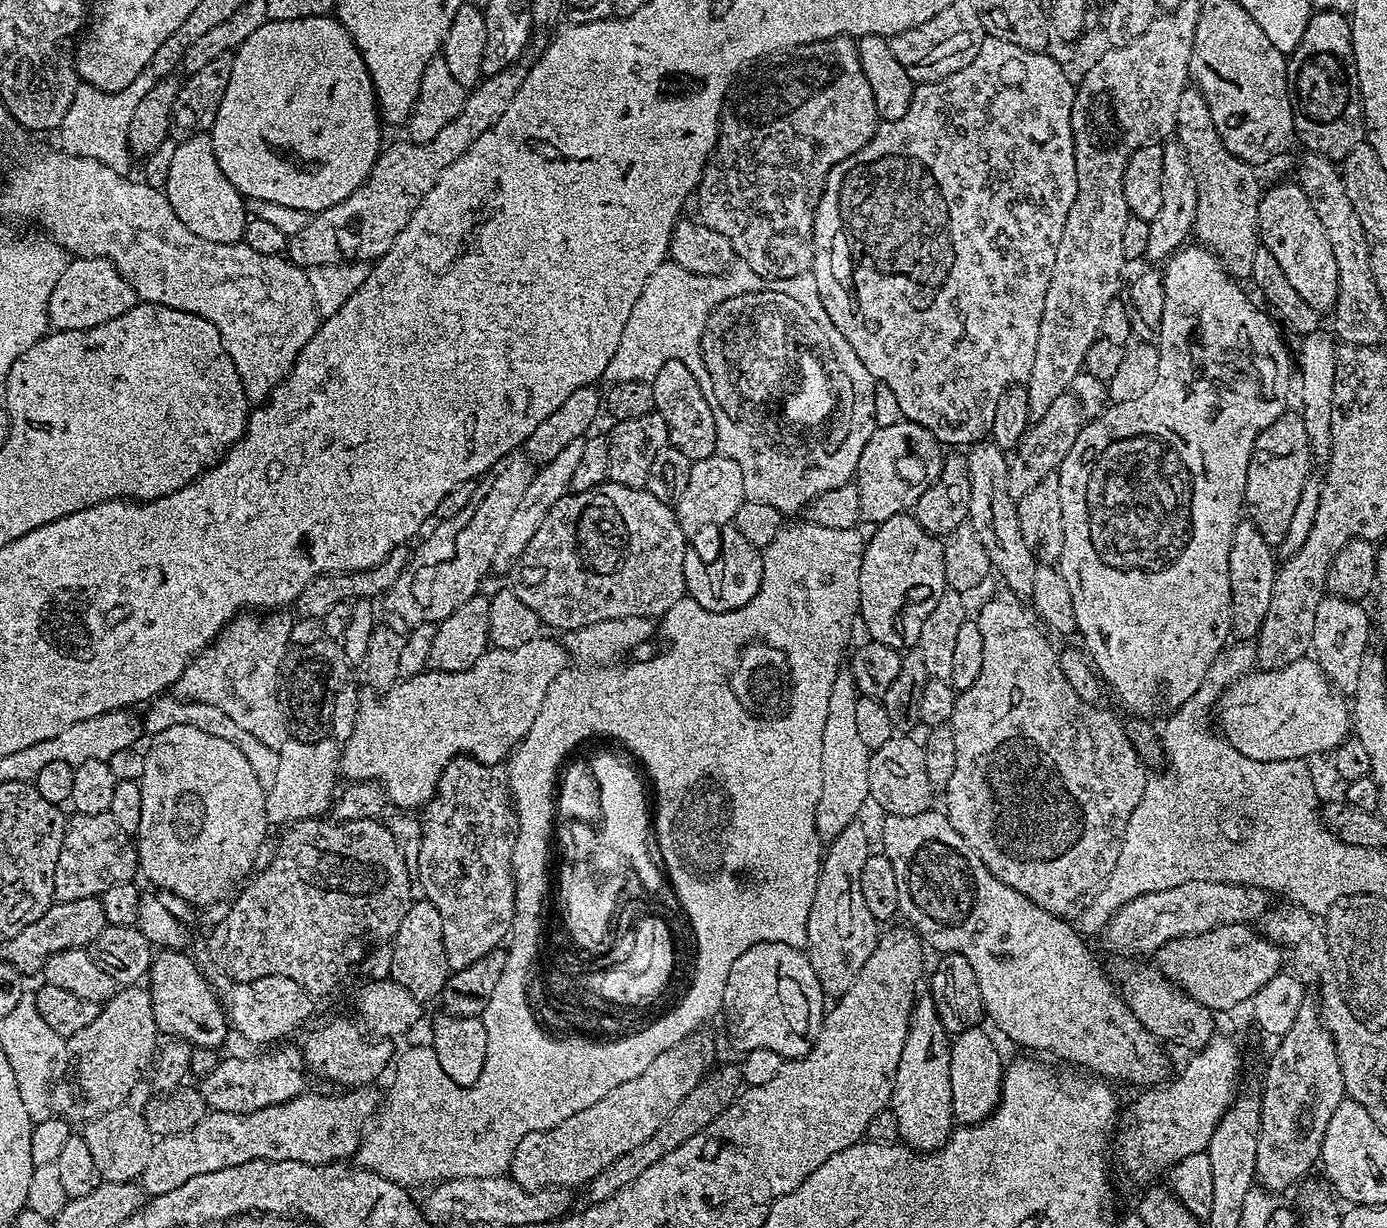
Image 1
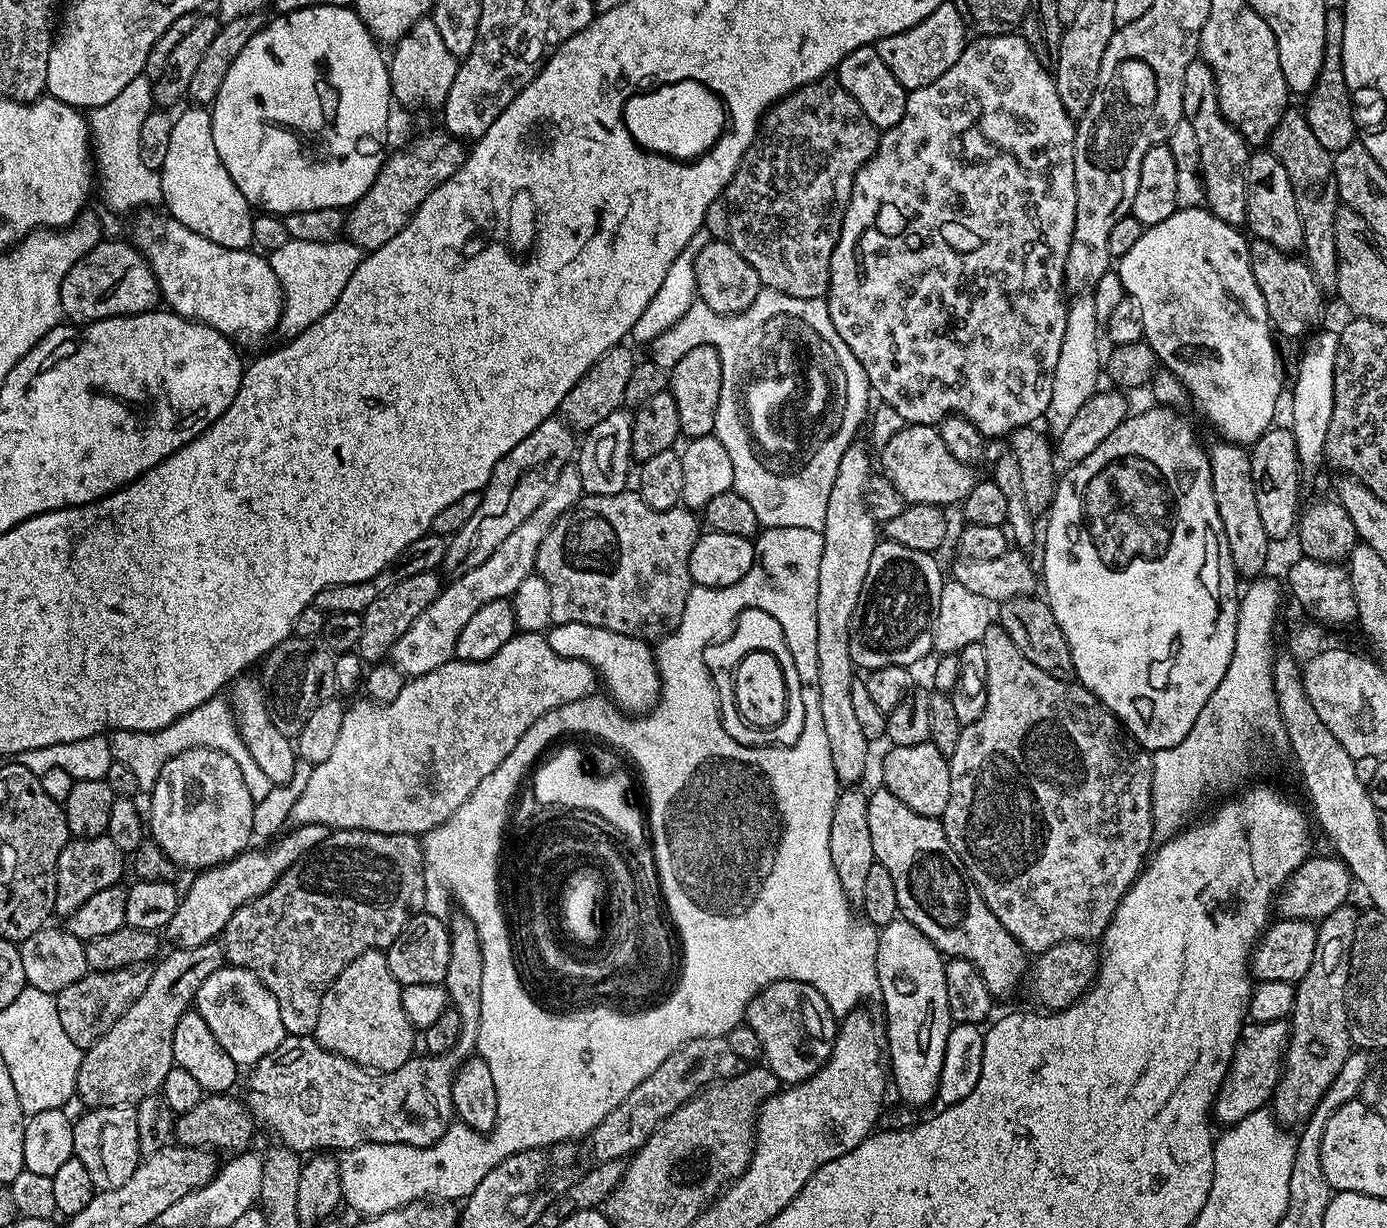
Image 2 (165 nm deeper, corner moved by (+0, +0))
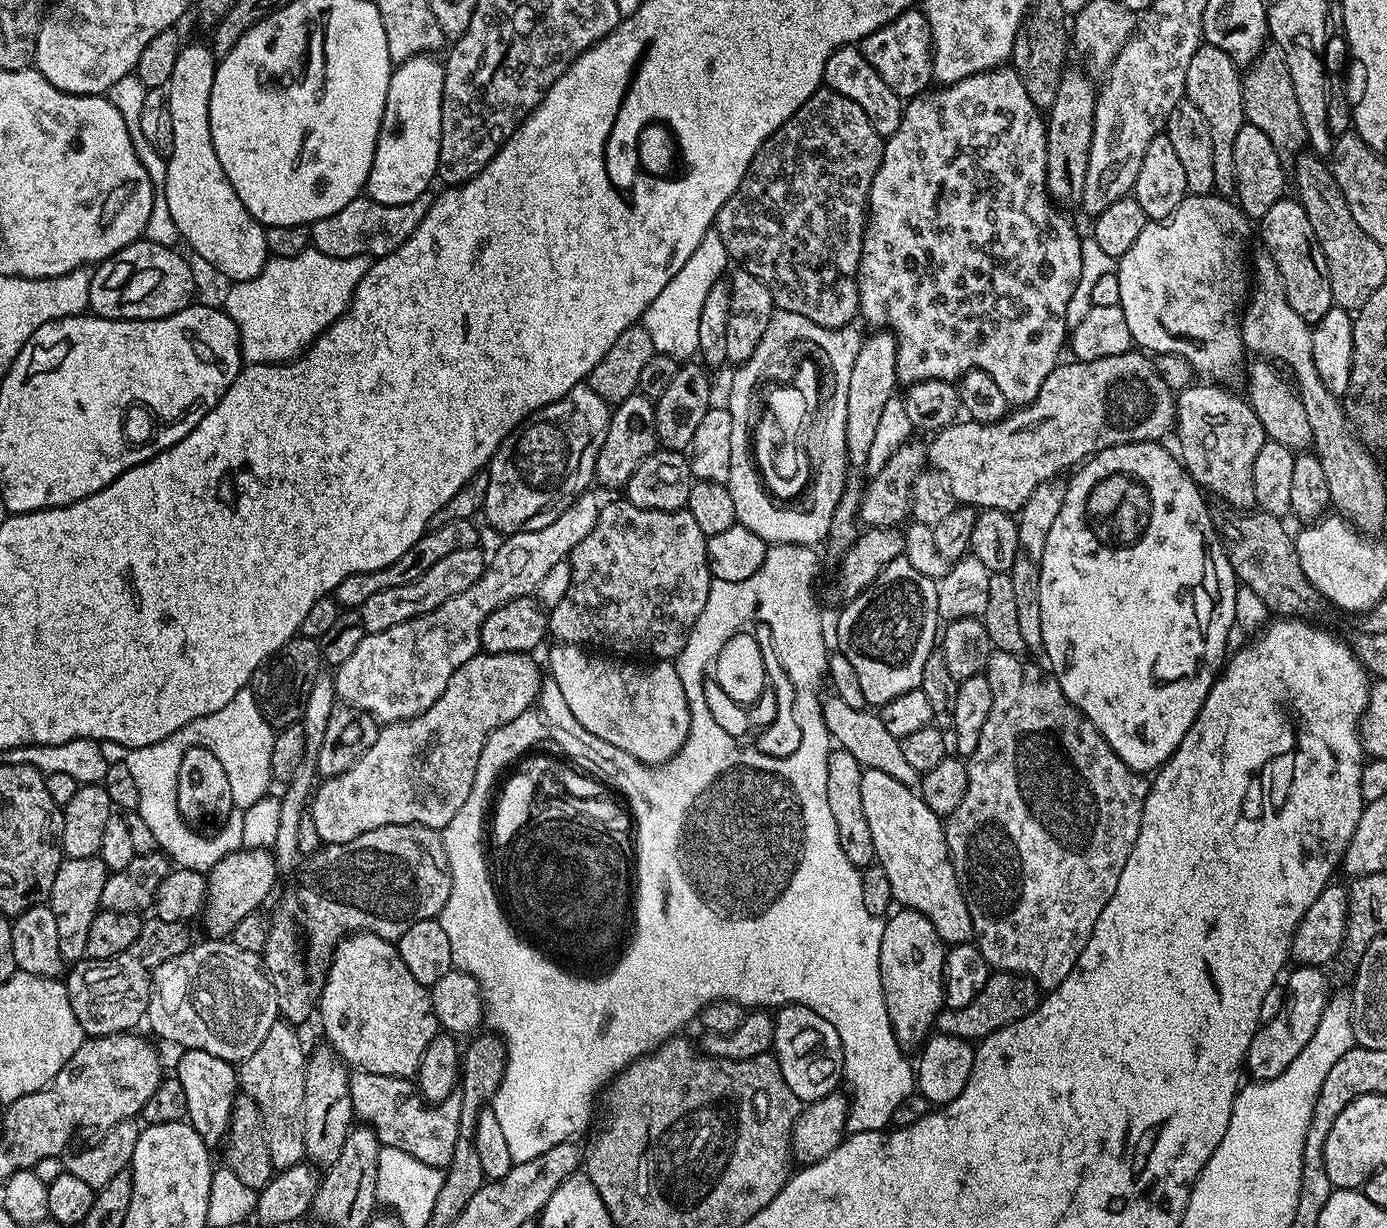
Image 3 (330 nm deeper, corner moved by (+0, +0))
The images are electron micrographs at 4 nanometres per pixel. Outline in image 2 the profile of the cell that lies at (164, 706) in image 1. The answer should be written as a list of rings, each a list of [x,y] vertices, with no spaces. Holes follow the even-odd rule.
[[[223,695],[202,702],[202,706],[194,706],[194,710],[182,714],[182,718],[170,722],[170,726],[157,732],[135,732],[134,730],[112,732],[108,736],[108,745],[112,751],[113,761],[128,767],[134,773],[134,778],[138,778],[140,792],[144,794],[151,793],[158,774],[162,774],[162,766],[166,766],[170,758],[195,748],[213,748],[234,758],[234,762],[238,762],[238,770],[242,770],[242,782],[246,782],[246,790],[250,790],[250,798],[254,802],[266,798],[266,794],[270,794],[273,787],[270,778],[266,778],[258,762],[254,762],[250,750],[246,750],[246,742],[242,742],[240,732],[236,729],[232,705]]]

